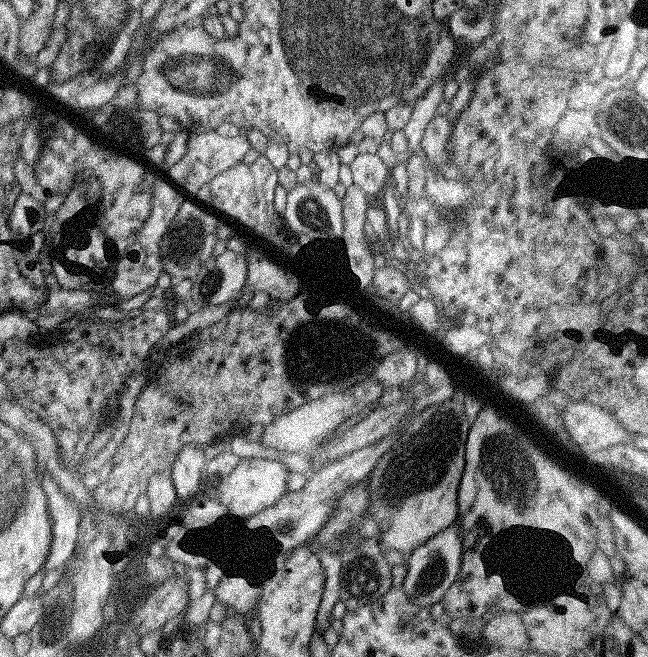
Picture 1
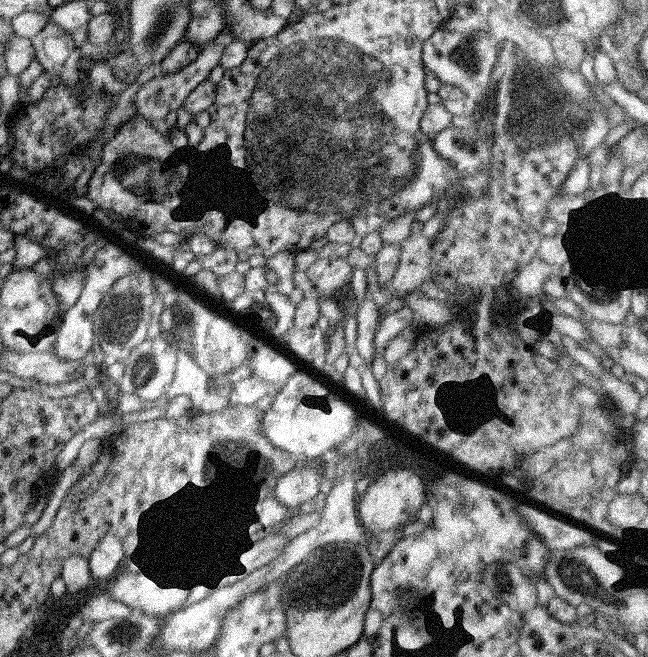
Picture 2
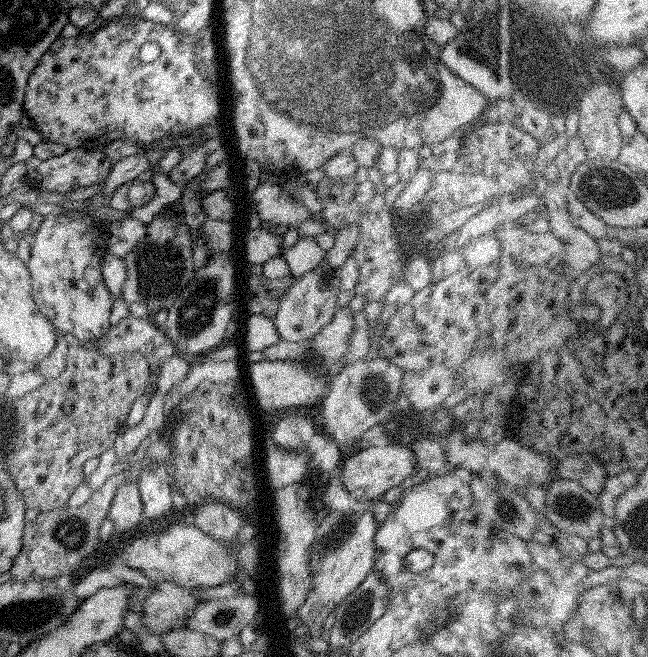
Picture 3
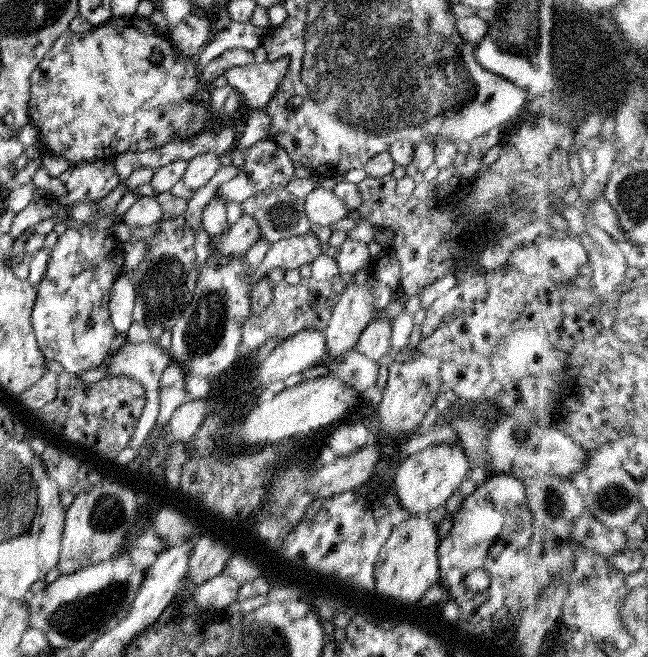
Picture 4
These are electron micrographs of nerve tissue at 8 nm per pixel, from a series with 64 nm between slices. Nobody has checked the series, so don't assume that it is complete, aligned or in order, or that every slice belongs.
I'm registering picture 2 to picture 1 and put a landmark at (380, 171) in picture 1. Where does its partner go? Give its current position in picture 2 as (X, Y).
(345, 273)

